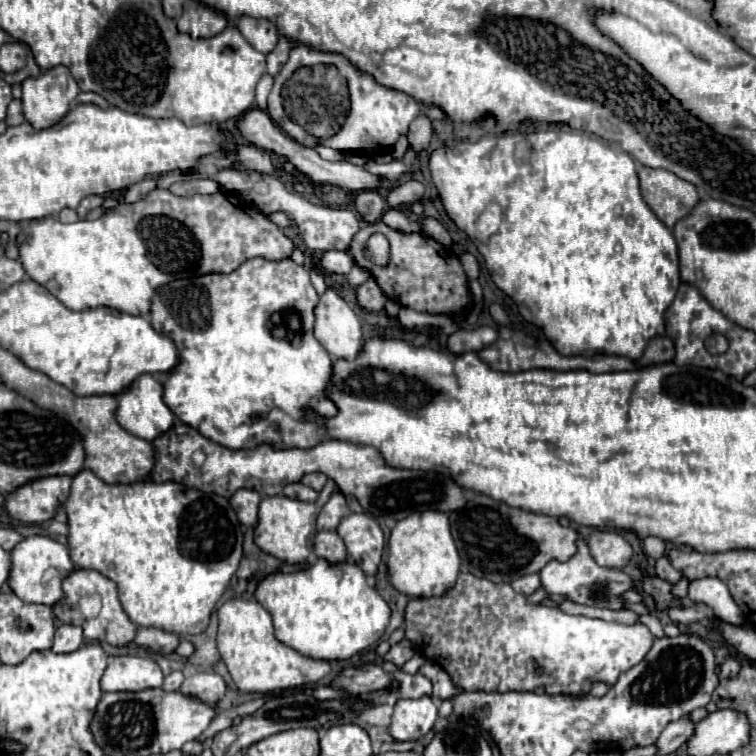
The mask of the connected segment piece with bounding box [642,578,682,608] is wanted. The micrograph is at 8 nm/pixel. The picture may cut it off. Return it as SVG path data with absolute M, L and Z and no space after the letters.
M644 578L644 592L646 594L650 594L650 596L654 596L654 600L656 600L656 604L658 604L658 608L664 608L668 602L674 602L674 604L682 604L680 600L676 600L672 594L670 594L670 590L672 590L672 584L670 582L666 582L666 580L662 580L662 578Z

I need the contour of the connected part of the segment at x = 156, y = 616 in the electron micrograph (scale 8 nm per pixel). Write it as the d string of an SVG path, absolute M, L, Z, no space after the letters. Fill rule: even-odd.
M84 468L78 476L72 478L72 492L64 504L64 510L68 514L68 546L70 546L70 558L74 560L74 564L78 568L92 568L98 570L100 574L104 574L106 578L114 580L118 586L118 594L120 594L120 604L124 608L124 612L128 614L128 618L138 624L138 626L152 626L152 628L162 628L166 632L178 634L178 636L188 636L188 634L202 634L208 624L210 624L210 614L216 606L216 602L222 598L222 594L226 592L230 578L234 576L234 572L238 570L238 564L242 560L242 530L238 524L238 518L230 506L230 502L222 496L216 494L204 494L200 490L194 488L186 488L178 482L152 482L152 480L144 480L144 482L136 482L132 486L110 486L106 482L102 482L92 470Z

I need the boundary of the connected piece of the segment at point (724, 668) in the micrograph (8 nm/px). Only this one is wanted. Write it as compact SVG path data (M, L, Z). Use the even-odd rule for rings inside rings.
M726 656L724 662L720 664L720 672L722 672L722 676L736 676L738 670L740 670L740 664L738 664L732 656Z

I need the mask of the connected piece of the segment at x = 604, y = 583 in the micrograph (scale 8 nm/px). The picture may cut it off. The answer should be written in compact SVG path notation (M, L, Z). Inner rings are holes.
M584 540L578 542L578 552L568 562L558 562L558 560L548 562L540 570L540 580L542 580L542 588L548 594L558 594L576 604L608 608L608 610L624 610L626 600L622 598L622 594L634 586L634 580L626 572L616 570L616 568L598 566L596 560L590 556L590 550Z

